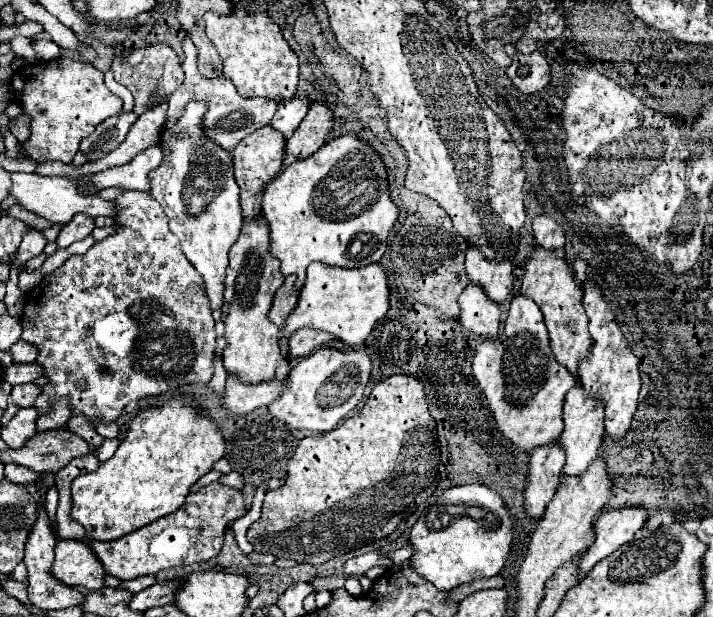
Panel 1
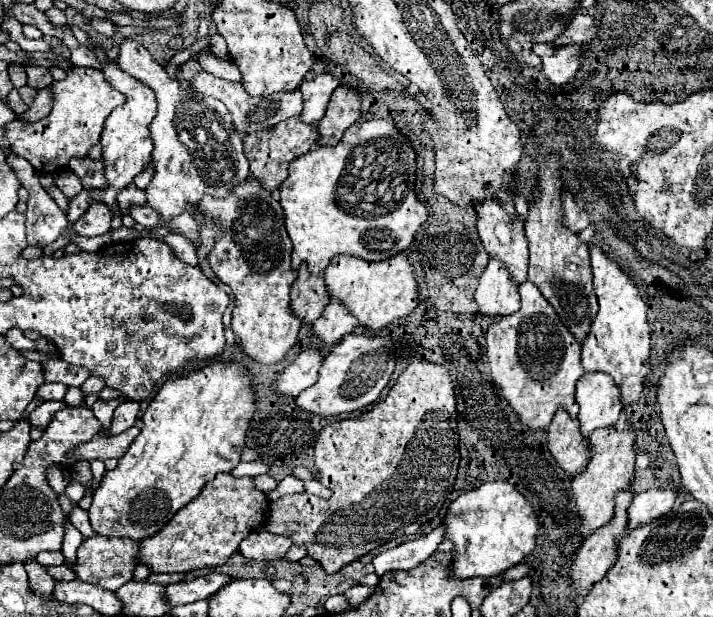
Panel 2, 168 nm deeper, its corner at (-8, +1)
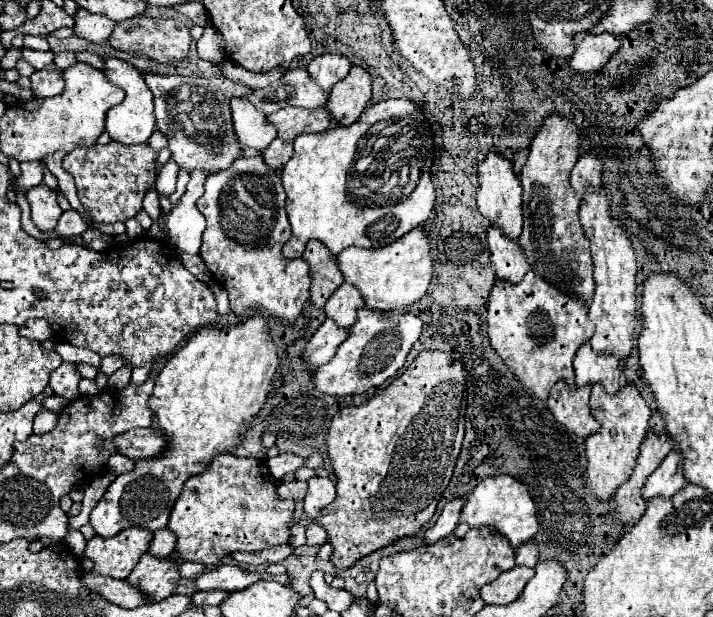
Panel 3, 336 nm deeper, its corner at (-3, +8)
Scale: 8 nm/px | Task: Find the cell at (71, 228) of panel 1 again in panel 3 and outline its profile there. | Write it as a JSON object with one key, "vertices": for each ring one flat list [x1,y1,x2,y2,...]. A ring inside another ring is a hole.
{"vertices":[[110,142,106,146,76,148,64,158,64,170,74,178,78,188,78,198,82,200,88,216,94,222,118,222,134,218,142,210,144,194,156,182,158,152,148,144,138,144,138,148,126,148,122,144]]}

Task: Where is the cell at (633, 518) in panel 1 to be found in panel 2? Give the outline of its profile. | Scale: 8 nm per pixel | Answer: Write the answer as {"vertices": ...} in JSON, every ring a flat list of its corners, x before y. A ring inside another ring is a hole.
{"vertices":[[657,487,649,489,645,493,639,493,633,497,627,513,629,513,629,523,627,531,633,531,635,527,643,527,647,523,653,523,655,519,667,515,677,499,677,493,673,487]]}

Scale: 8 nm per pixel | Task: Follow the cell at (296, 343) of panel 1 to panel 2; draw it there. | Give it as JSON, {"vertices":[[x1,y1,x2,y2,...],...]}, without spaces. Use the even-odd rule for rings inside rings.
{"vertices":[[331,301,319,319,313,323,315,337,325,345,337,345,345,335,353,333,359,327,355,317,337,301]]}

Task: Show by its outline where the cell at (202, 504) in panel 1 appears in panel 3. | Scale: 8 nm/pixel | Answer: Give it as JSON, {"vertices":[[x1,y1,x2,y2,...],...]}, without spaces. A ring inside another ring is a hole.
{"vertices":[[234,454,216,456,210,462,208,472,200,472,186,482,182,496,178,496,178,504,170,514,168,528,176,532,176,552,188,562,200,562,206,566,216,566,224,556,234,554,238,550,256,552,264,548,272,548,278,544,286,544,290,540,290,524,294,514,294,502,282,500,276,496,278,482,272,478,266,462,256,458,240,458]]}

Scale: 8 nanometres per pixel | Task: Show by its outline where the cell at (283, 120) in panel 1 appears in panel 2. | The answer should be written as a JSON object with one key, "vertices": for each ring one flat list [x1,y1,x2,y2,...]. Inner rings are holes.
{"vertices":[[329,73,317,75,313,79,307,79,301,83,301,93,303,93,303,111,299,115,299,119,303,119,303,123,311,123,315,125,325,109,327,109,327,101,331,97,331,93,335,91,335,77]]}

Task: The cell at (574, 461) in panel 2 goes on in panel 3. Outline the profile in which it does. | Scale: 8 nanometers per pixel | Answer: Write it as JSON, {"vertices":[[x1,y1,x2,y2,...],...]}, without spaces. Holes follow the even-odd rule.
{"vertices":[[558,380,558,384,554,384,546,400,554,418,574,434,580,434,582,438,598,430,598,422,592,418,590,404,588,404,590,390,592,388,570,390,570,386,564,380]]}

